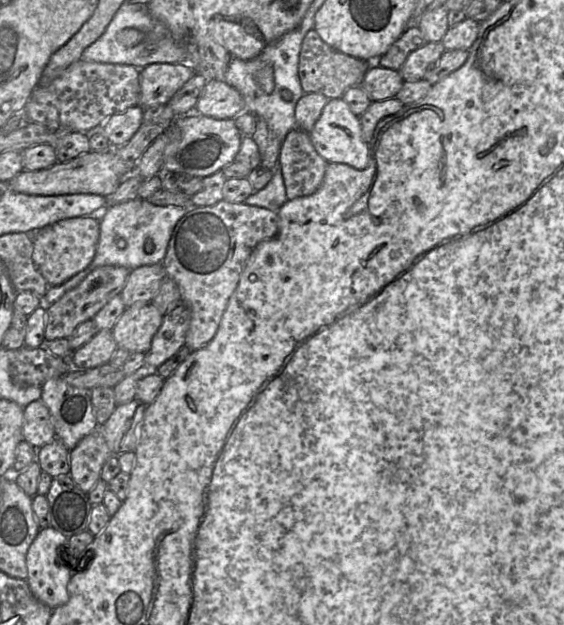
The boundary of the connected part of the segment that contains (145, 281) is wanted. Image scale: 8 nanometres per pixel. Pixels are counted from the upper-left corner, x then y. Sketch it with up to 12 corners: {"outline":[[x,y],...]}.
{"outline":[[163,263],[134,268],[120,293],[126,307],[151,302]]}

